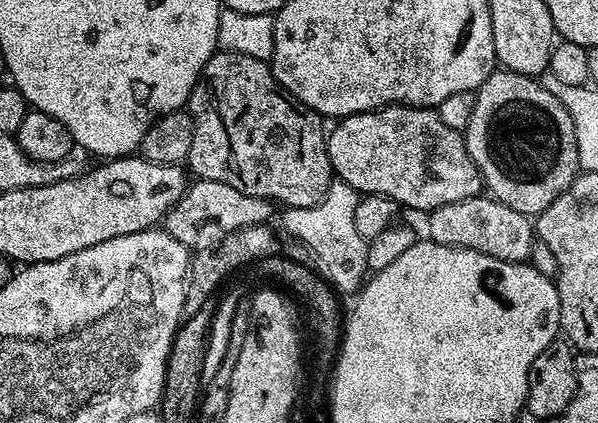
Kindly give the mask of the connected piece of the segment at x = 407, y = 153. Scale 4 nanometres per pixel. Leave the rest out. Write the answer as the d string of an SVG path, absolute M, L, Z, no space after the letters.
M386 105L384 109L374 109L368 113L358 113L357 115L349 115L348 117L336 120L334 122L335 130L326 134L327 138L327 154L329 155L329 163L331 164L331 172L336 178L339 177L351 189L356 189L356 194L366 195L385 195L389 200L394 201L396 206L403 207L408 205L411 209L423 209L422 211L430 211L441 207L445 203L457 203L461 199L469 199L470 197L478 197L484 192L485 186L483 177L479 173L479 169L473 163L473 159L467 150L467 143L464 134L453 131L453 127L445 127L445 123L441 123L438 112L431 107L412 107L410 105Z

